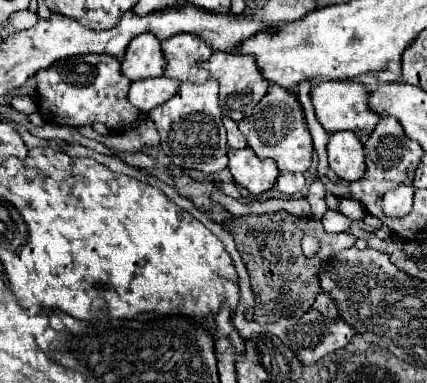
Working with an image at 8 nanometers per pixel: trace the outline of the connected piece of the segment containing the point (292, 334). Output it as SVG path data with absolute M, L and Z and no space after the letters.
M60 141L60 147L58 147L58 149L60 149L62 153L66 153L66 155L70 155L70 157L92 157L92 159L100 161L102 165L110 167L110 169L112 169L112 171L116 171L116 173L124 173L124 175L136 177L136 179L140 179L140 181L144 181L144 183L148 183L154 187L162 189L162 191L164 191L165 195L171 201L175 202L176 205L178 205L180 208L188 211L194 218L198 219L220 239L226 251L230 254L238 274L240 300L235 312L233 323L244 339L249 339L253 336L253 333L276 335L276 337L280 337L280 339L282 339L282 343L284 343L286 347L290 347L290 349L294 351L294 355L298 357L298 361L300 361L302 365L314 365L314 363L316 363L320 357L324 357L326 353L332 353L332 351L336 351L336 349L342 349L344 345L348 345L348 343L350 343L350 339L356 335L354 327L352 327L350 323L346 323L344 319L340 319L340 321L328 321L328 319L326 319L322 313L318 313L316 309L310 309L310 311L308 311L308 313L304 313L300 319L296 319L296 317L282 317L282 319L278 319L276 323L267 324L258 324L254 321L247 321L244 315L245 311L249 307L253 307L255 305L254 301L256 301L256 299L251 288L250 277L247 268L236 248L234 239L230 232L228 232L221 225L213 222L204 212L197 209L191 201L176 193L173 187L160 181L152 175L142 173L140 169L134 169L134 167L126 165L126 163L124 163L124 161L120 161L118 157L106 157L106 155L100 155L100 153L96 153L96 151L88 149L88 147L84 147L84 145L80 145L80 143L68 143L68 141Z

